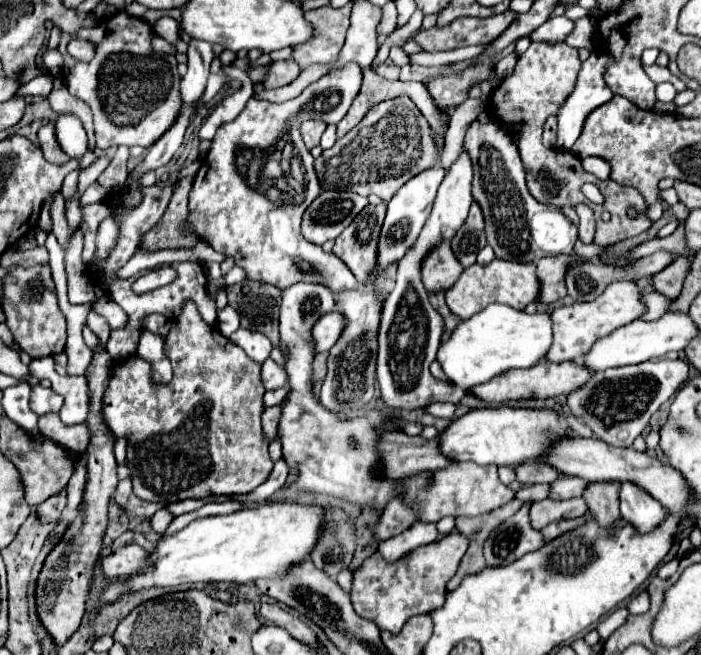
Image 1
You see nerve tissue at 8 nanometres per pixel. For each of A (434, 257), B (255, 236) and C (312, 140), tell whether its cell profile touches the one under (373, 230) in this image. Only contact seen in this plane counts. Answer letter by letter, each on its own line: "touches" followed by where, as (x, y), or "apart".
A: apart
B: touches (348, 268)
C: apart

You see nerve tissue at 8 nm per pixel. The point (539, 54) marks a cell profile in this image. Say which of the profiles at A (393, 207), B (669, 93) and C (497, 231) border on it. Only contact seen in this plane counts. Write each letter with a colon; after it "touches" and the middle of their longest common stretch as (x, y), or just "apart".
A: apart
B: apart
C: touches (520, 158)

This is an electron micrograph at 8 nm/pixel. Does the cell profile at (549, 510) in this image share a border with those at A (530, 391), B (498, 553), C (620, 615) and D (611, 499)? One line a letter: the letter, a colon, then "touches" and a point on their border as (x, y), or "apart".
A: apart
B: touches (529, 519)
C: apart
D: touches (585, 505)

